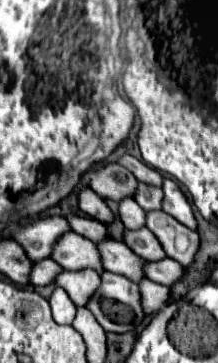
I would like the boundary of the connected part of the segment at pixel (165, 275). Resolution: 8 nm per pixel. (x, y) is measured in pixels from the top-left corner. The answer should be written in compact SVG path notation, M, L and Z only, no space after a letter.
M163 258L157 262L145 262L143 272L145 272L145 278L163 286L171 286L183 276L183 266L171 258Z

